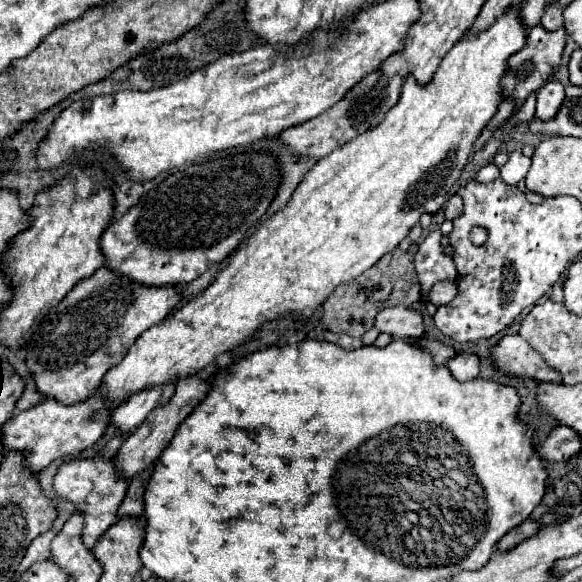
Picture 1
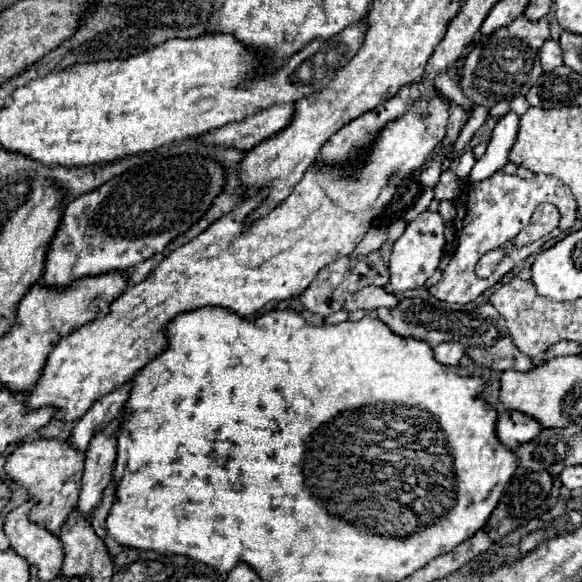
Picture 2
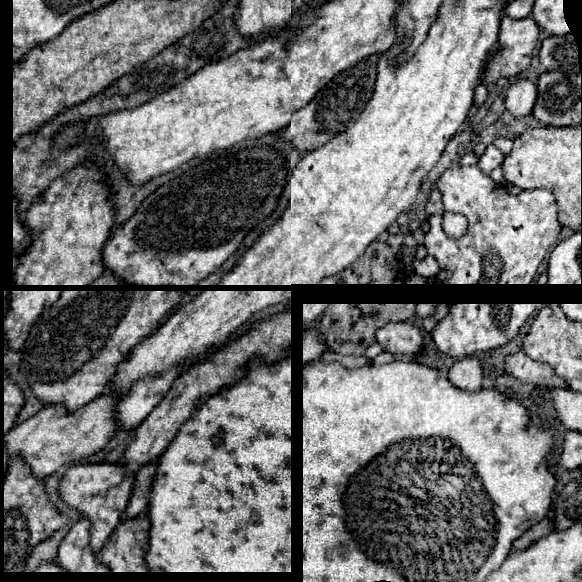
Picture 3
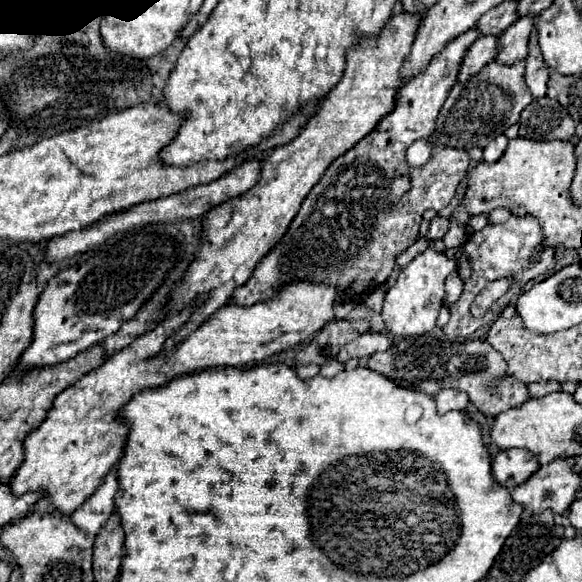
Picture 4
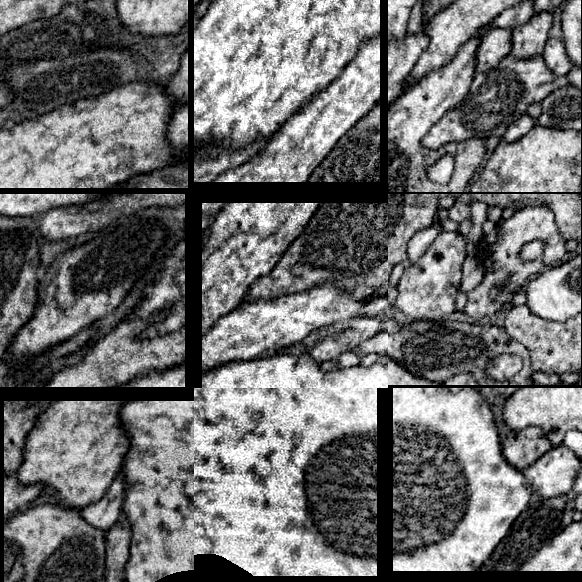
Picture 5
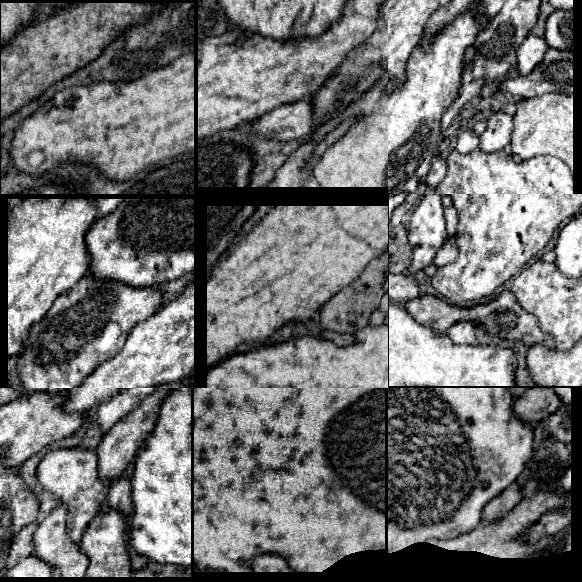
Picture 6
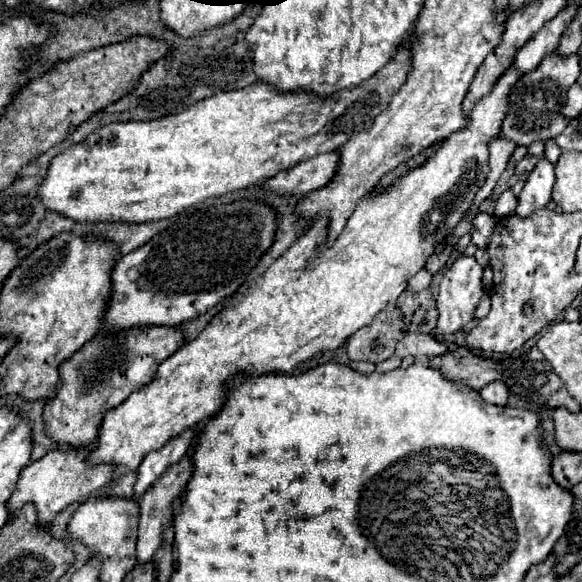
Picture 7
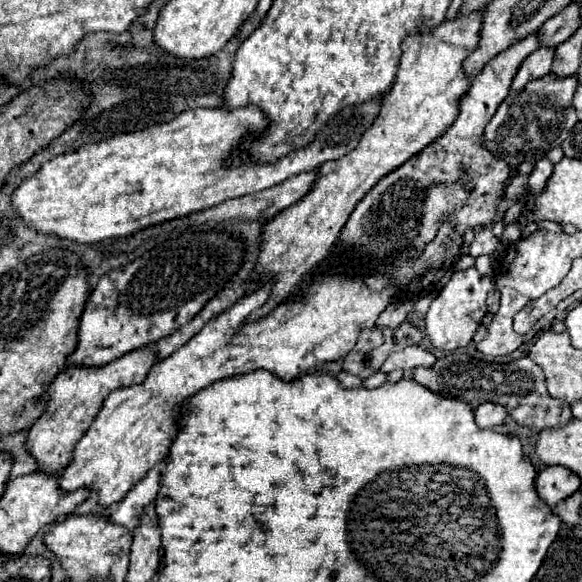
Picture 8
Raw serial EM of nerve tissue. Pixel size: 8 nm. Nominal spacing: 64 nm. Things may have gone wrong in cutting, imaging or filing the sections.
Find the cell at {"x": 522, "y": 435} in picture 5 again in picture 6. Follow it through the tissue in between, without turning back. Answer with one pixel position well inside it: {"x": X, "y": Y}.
{"x": 539, "y": 403}

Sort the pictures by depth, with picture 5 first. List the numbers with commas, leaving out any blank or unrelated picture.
5, 4, 8, 2, 7, 6, 1, 3

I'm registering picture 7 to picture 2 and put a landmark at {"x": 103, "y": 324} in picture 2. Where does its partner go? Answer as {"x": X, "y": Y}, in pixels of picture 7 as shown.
{"x": 149, "y": 387}

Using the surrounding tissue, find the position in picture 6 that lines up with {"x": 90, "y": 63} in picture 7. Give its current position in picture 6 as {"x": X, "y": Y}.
{"x": 49, "y": 27}

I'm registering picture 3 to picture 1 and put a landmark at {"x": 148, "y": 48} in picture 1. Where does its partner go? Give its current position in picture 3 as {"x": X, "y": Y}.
{"x": 130, "y": 61}

